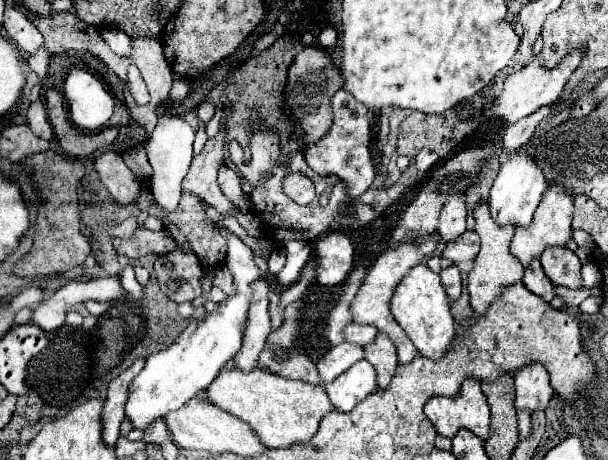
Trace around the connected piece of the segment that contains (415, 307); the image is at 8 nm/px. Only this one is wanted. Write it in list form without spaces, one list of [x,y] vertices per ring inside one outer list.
[[[423,263],[415,265],[397,285],[391,301],[391,313],[423,357],[441,359],[451,349],[455,339],[455,319],[451,315],[451,299],[439,275],[433,273],[427,265]]]

